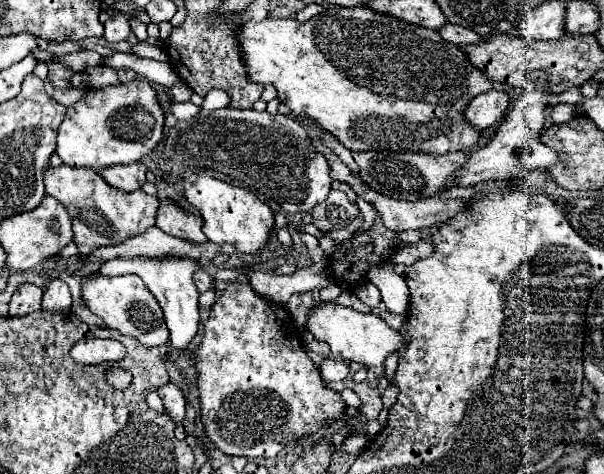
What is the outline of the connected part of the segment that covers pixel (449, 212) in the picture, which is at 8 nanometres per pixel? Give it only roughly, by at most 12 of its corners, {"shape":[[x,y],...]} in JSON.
{"shape":[[308,128],[314,148],[328,158],[330,176],[344,180],[378,208],[388,230],[442,226],[466,214],[470,198],[406,202],[370,190]]}

